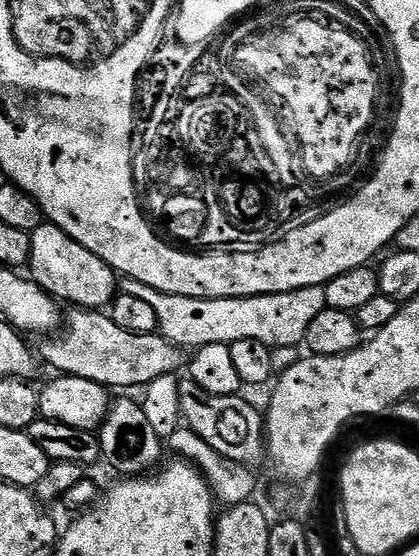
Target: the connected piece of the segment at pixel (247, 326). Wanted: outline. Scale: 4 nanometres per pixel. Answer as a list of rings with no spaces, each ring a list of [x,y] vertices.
[[[122,277],[119,282],[120,293],[127,296],[140,296],[151,308],[155,308],[155,316],[159,316],[158,331],[171,344],[182,348],[196,348],[207,344],[231,343],[235,340],[259,340],[270,348],[279,346],[298,346],[306,341],[307,330],[327,307],[325,305],[324,286],[299,288],[282,294],[260,294],[254,298],[192,298],[178,294],[164,294],[147,284],[139,284],[139,280]]]

